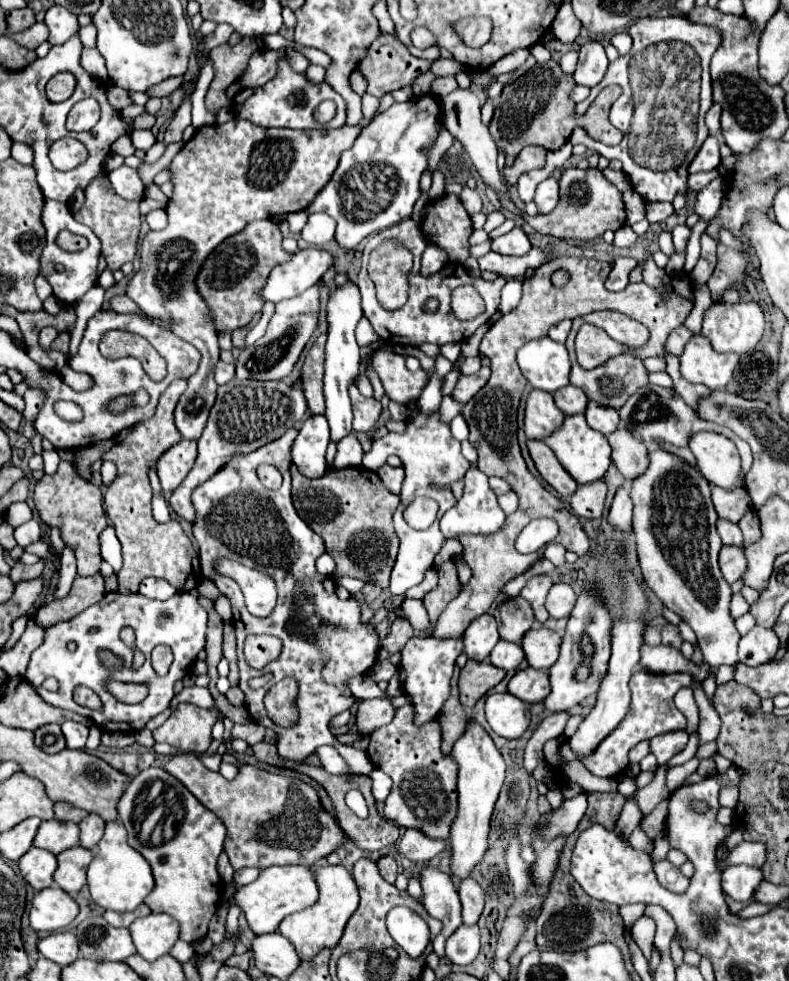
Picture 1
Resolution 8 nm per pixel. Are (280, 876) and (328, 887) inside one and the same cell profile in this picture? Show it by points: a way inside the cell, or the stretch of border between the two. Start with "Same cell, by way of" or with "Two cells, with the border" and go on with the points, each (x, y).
Two cells, with the border (278, 932), (279, 925), (285, 917), (303, 911), (303, 909), (311, 907), (311, 905), (318, 901), (319, 888), (314, 872)

